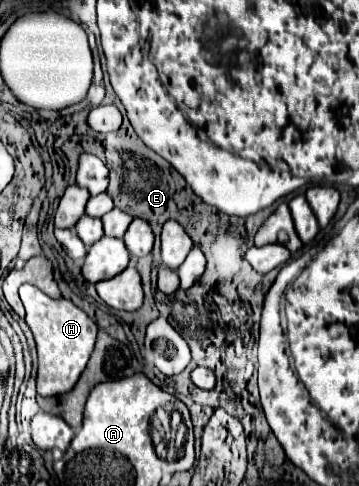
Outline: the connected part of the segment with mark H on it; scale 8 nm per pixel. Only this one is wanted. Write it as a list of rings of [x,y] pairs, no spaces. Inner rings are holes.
[[[32,284],[20,288],[20,298],[26,308],[26,324],[36,338],[38,348],[38,394],[40,396],[60,396],[74,388],[86,362],[94,350],[98,326],[96,322],[70,300],[52,300],[42,294]]]

